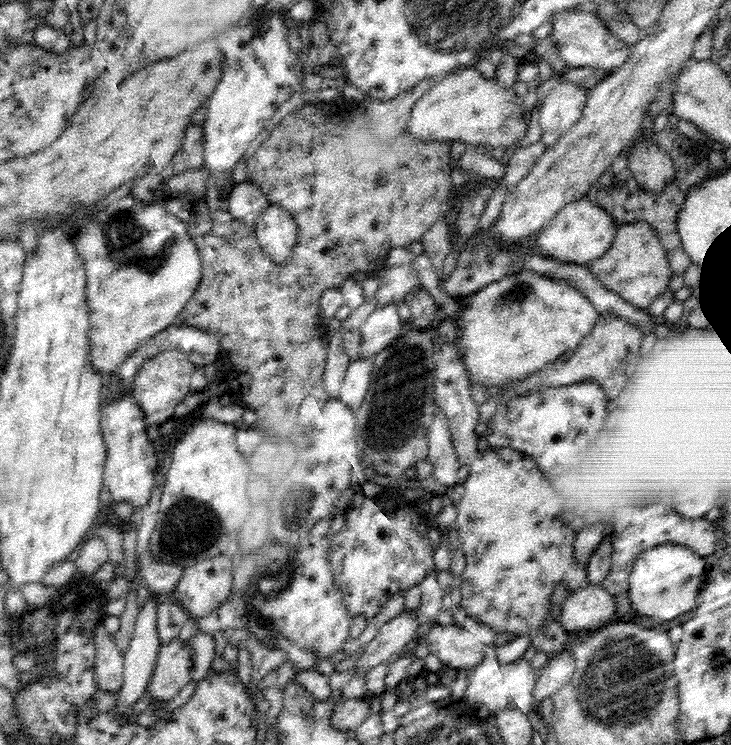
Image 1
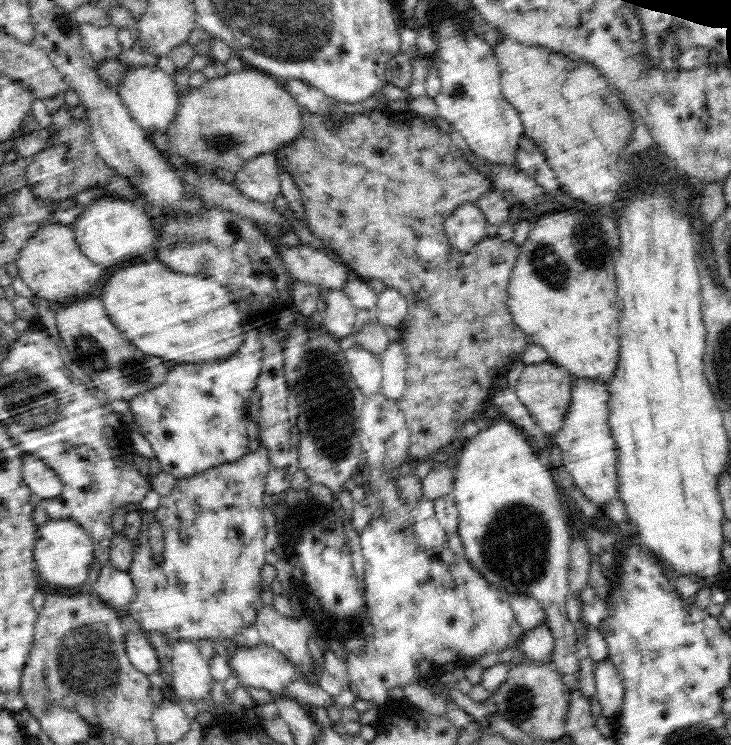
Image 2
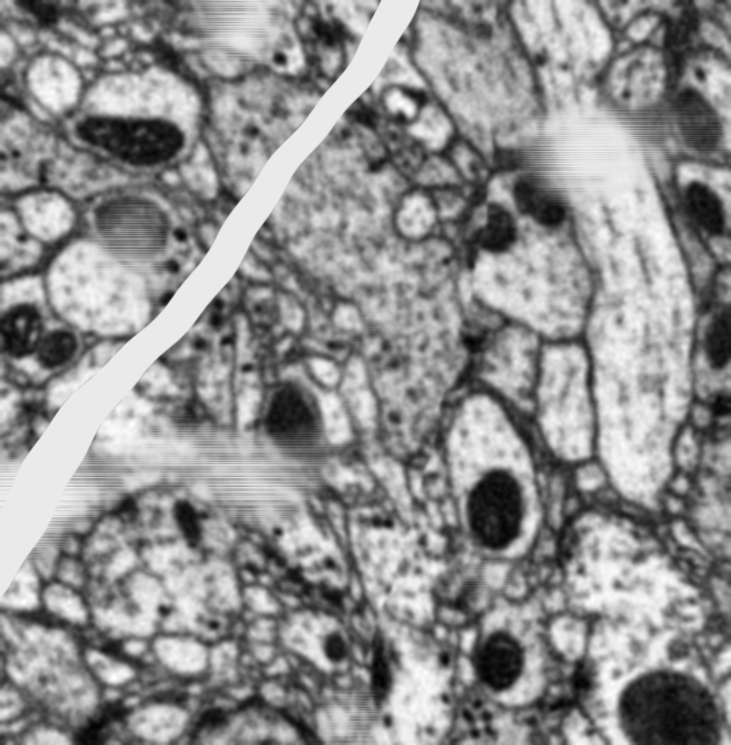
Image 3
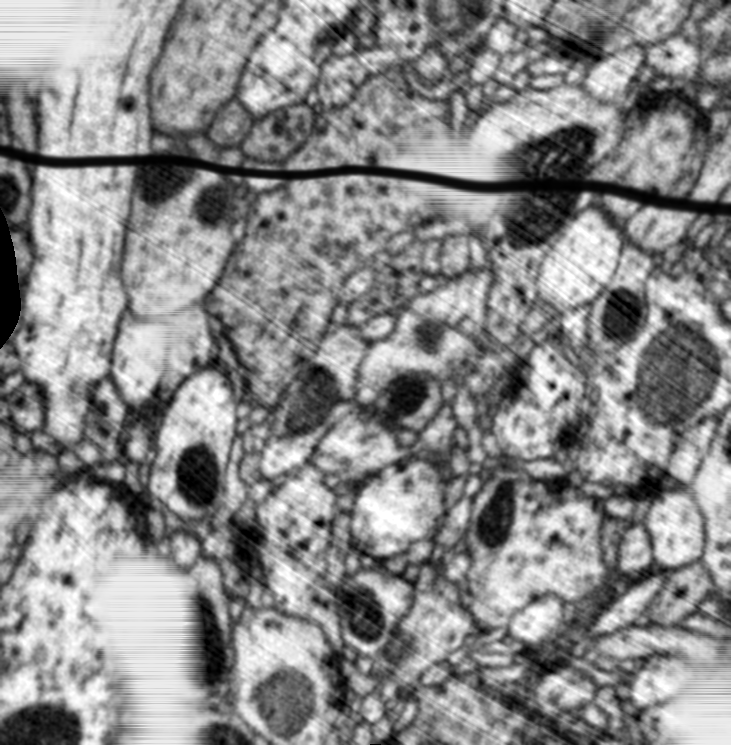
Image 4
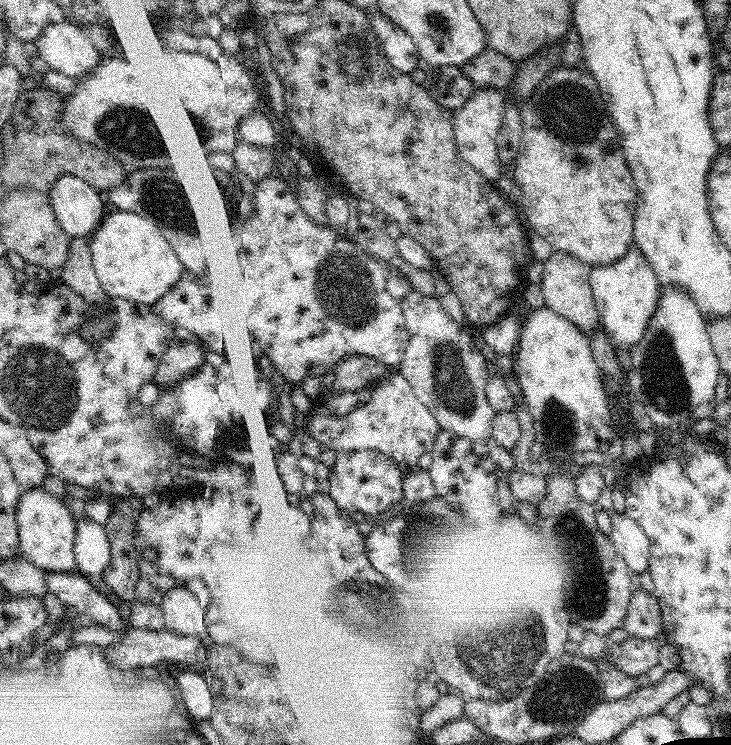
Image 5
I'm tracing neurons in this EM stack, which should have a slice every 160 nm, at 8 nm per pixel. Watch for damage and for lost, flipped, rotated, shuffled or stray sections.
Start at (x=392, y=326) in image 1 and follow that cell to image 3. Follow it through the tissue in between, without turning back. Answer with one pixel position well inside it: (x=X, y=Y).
(x=292, y=312)

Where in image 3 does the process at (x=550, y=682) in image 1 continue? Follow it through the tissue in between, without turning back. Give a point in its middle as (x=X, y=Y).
(x=117, y=672)

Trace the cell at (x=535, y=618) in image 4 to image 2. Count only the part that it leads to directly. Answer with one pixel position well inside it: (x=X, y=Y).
(x=191, y=676)

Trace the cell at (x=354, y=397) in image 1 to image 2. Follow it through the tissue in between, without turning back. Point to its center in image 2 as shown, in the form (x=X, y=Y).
(x=365, y=368)

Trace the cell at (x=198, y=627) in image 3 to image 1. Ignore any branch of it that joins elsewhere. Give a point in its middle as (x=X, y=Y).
(x=516, y=548)

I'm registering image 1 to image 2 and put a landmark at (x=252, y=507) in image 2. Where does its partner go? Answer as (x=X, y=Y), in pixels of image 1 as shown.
(x=473, y=497)

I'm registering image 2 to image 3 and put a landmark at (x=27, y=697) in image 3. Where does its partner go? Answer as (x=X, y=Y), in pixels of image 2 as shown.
(x=42, y=655)

